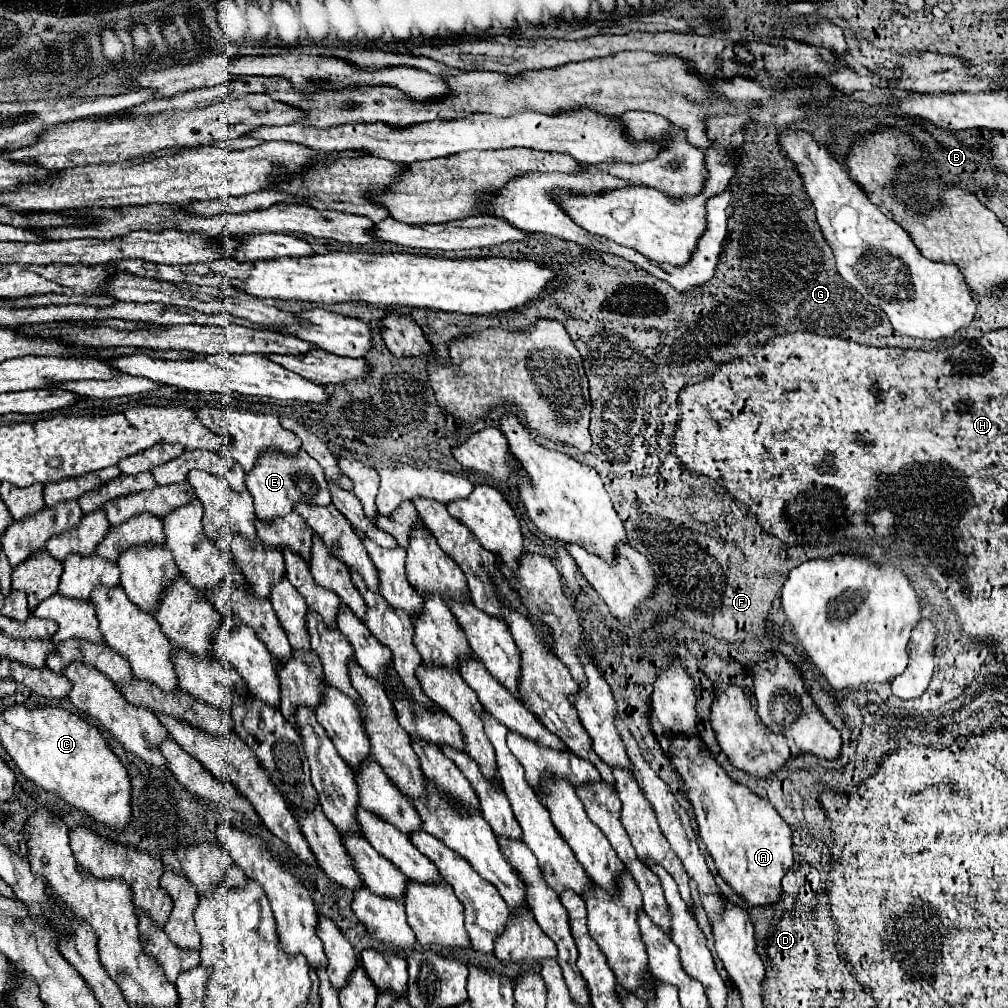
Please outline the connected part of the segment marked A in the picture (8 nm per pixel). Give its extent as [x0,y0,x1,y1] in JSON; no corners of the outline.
[667,734,793,906]

